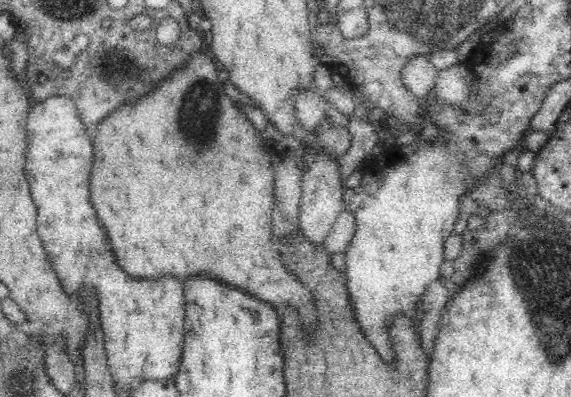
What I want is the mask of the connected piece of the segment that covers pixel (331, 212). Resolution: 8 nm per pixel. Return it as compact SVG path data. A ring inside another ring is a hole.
M319 154L316 160L304 169L302 175L302 198L299 207L299 231L305 240L313 242L313 244L324 245L325 238L331 231L339 212L343 207L343 192L345 188L341 188L341 180L339 180L339 172L337 172L337 158L329 158L325 154Z

